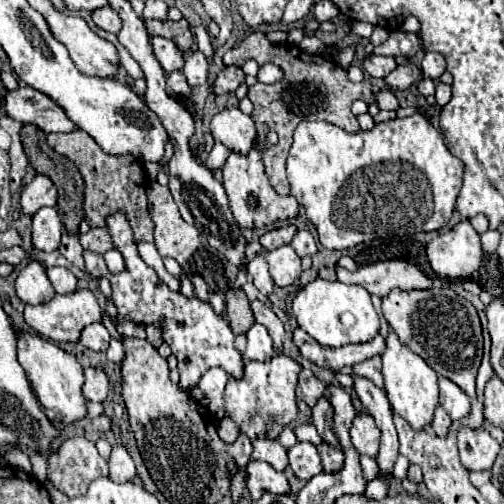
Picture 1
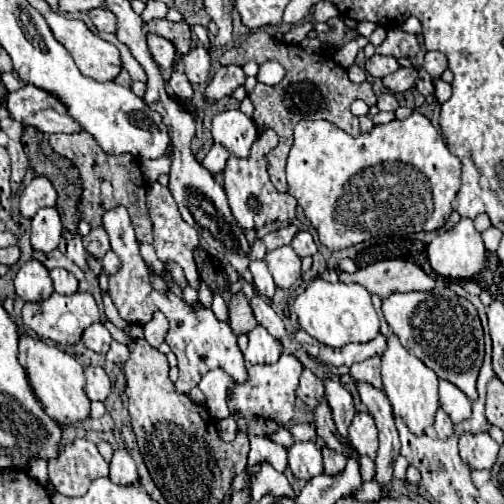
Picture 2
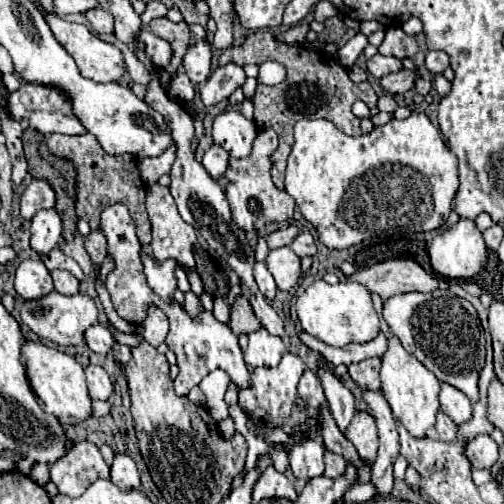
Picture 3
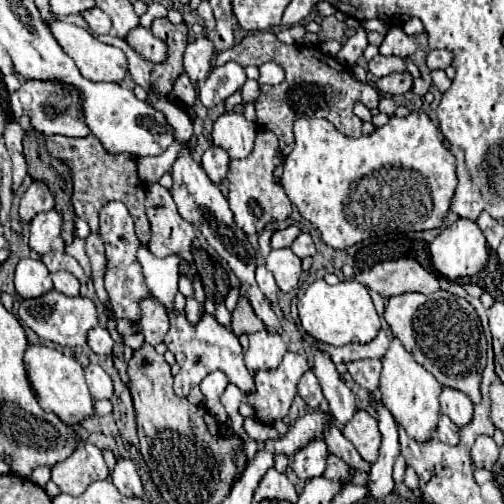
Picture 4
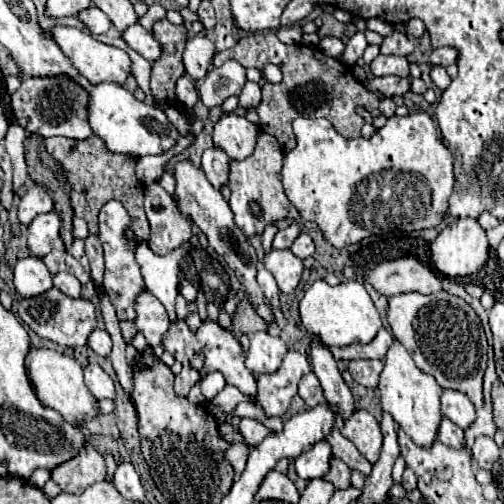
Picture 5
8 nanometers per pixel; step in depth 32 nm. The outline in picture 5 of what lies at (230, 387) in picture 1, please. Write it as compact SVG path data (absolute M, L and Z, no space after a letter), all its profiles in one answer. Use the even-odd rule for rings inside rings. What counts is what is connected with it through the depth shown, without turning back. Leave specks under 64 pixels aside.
M288 352L274 374L258 376L258 394L254 398L254 404L260 406L268 418L282 418L292 398L296 396L300 378L310 370L312 366L306 356L302 356L300 352Z

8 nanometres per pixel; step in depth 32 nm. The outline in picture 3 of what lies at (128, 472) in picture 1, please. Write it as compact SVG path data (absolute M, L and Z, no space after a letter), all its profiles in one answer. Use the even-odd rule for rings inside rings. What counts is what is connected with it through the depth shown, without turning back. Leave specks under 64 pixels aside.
M116 452L114 454L114 462L110 466L110 480L128 490L128 488L140 488L140 474L138 474L138 468L134 464L134 460L128 456L128 454L122 454L122 452Z

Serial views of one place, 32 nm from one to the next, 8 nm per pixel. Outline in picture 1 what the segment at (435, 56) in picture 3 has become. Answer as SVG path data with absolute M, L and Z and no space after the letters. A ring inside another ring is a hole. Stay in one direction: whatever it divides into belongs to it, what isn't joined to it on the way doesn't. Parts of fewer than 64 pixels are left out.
M428 52L428 54L424 56L420 68L422 68L422 74L424 74L424 76L428 76L428 78L432 78L432 80L438 80L438 78L444 74L444 70L446 70L444 56L438 54L438 52Z

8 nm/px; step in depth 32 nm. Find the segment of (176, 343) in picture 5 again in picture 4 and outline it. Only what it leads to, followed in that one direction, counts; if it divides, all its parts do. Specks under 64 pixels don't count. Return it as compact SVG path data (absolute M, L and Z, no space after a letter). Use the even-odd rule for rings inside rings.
M176 308L168 310L170 316L170 328L166 334L166 346L176 356L176 362L180 366L180 374L174 376L174 392L178 396L188 396L192 386L198 386L198 380L206 376L206 372L222 370L232 384L236 384L242 392L250 392L254 388L252 374L244 366L244 354L242 346L238 342L238 336L232 334L230 328L222 326L214 316L202 314L196 324L190 324L186 314L180 314Z

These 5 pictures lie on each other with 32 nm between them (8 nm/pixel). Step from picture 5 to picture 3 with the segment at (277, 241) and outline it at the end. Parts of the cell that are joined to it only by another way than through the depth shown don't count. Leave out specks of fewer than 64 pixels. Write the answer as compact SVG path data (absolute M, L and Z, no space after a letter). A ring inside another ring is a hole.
M292 224L292 226L288 226L288 228L282 228L282 230L276 230L276 232L268 234L268 236L266 236L266 244L268 244L270 250L282 248L282 246L292 244L292 240L296 238L296 234L298 234L298 228Z

